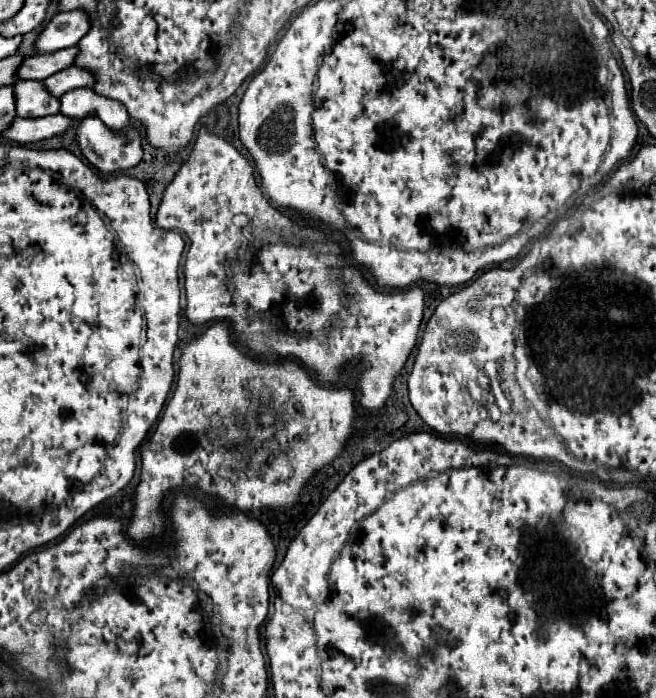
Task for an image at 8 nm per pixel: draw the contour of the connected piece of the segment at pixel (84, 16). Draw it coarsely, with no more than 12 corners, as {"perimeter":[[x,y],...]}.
{"perimeter":[[85,10],[59,12],[39,34],[37,50],[77,46],[89,32]]}

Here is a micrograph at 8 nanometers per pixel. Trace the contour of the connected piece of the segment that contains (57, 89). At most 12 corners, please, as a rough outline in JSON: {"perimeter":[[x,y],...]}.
{"perimeter":[[79,66],[45,78],[55,98],[75,88],[91,88],[95,76]]}

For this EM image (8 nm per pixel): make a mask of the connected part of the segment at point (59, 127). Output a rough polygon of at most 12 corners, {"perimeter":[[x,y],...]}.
{"perimeter":[[63,114],[15,118],[1,136],[31,144],[63,134],[71,122]]}

